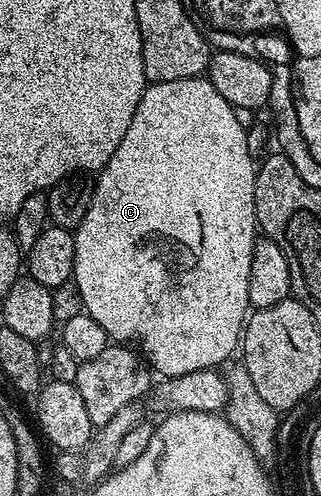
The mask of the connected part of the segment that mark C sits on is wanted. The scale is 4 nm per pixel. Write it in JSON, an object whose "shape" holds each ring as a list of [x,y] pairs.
{"shape":[[[205,76],[147,84],[136,107],[136,115],[132,115],[132,123],[128,123],[128,131],[124,134],[124,139],[120,139],[120,147],[116,147],[116,155],[112,155],[112,159],[108,159],[108,163],[97,174],[92,207],[88,207],[88,215],[84,215],[74,233],[76,263],[72,280],[78,286],[85,312],[89,313],[92,319],[96,319],[100,327],[104,327],[107,338],[137,347],[141,356],[157,372],[158,369],[162,372],[163,378],[187,375],[188,372],[201,369],[214,369],[220,366],[218,364],[221,361],[228,360],[233,353],[235,356],[252,309],[248,299],[248,279],[252,275],[252,251],[256,240],[256,161],[248,151],[247,126],[238,122],[234,111],[234,106],[226,102],[224,95],[220,95],[220,91],[216,91],[216,87],[212,87],[212,83]]]}

